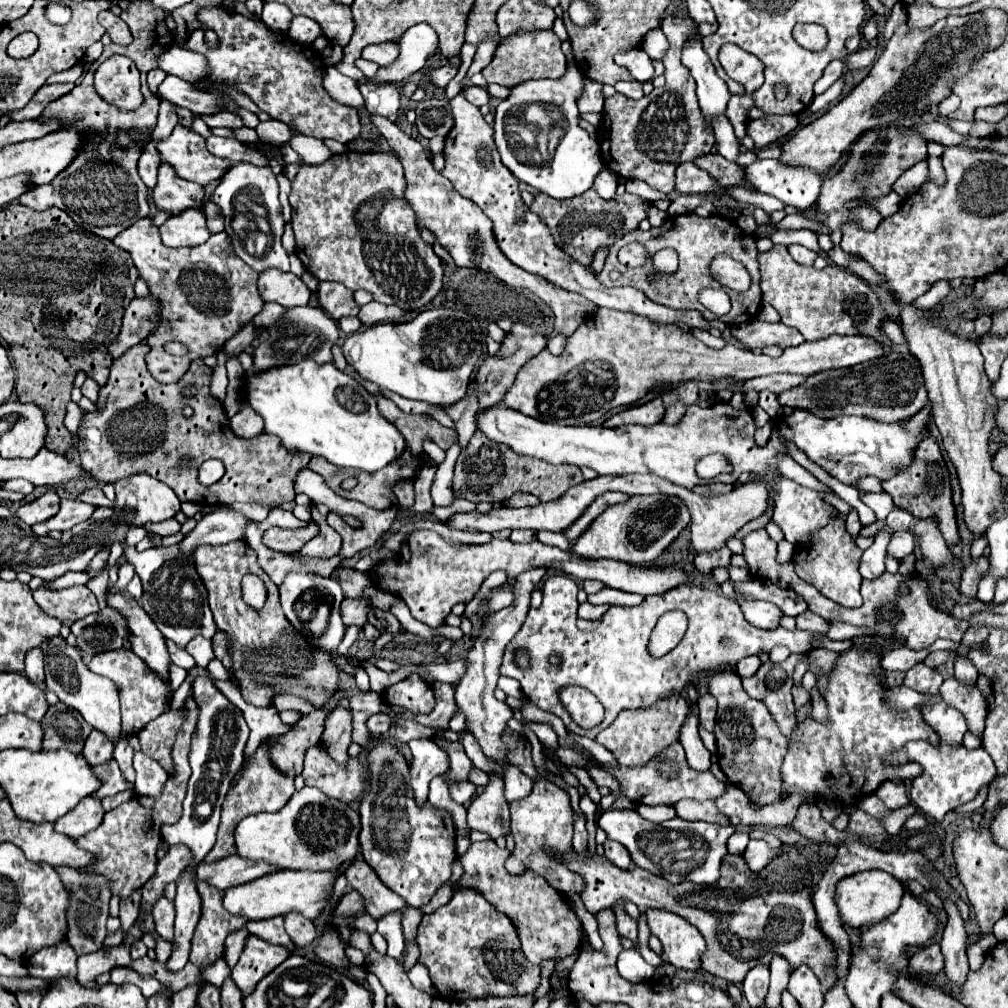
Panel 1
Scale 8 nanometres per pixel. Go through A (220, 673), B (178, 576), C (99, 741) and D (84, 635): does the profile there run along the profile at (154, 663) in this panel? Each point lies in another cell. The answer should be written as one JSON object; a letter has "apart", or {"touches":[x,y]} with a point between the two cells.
{"A":"apart","B":{"touches":[153,621]},"C":"apart","D":{"touches":[124,617]}}

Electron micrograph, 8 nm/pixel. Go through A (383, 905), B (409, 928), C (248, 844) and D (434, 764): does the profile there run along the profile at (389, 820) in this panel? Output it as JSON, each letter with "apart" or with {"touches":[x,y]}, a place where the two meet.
{"A":{"touches":[383,882]},"B":{"touches":[413,907]},"C":{"touches":[360,827]},"D":{"touches":[412,790]}}

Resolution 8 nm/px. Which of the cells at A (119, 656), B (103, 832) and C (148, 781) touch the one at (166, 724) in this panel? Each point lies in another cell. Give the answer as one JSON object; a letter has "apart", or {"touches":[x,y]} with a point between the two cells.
{"A":{"touches":[152,720]},"B":{"touches":[174,742]},"C":{"touches":[156,761]}}

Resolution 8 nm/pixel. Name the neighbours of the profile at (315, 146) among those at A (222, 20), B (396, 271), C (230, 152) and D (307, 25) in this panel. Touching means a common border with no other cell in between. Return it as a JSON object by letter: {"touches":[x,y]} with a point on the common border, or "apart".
{"A":{"touches":[311,136]},"B":{"touches":[318,164]},"C":"apart","D":"apart"}

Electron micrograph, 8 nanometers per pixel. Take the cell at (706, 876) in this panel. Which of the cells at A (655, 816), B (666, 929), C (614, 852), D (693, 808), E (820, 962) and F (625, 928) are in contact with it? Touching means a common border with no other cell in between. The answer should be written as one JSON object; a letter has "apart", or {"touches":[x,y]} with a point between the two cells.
{"A":{"touches":[649,820]},"B":"apart","C":{"touches":[623,846]},"D":{"touches":[702,820]},"E":{"touches":[684,880]},"F":"apart"}

